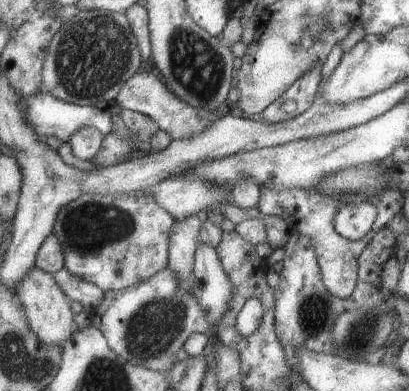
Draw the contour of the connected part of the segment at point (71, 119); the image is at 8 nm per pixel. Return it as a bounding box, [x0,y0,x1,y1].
[22,88,112,142]

